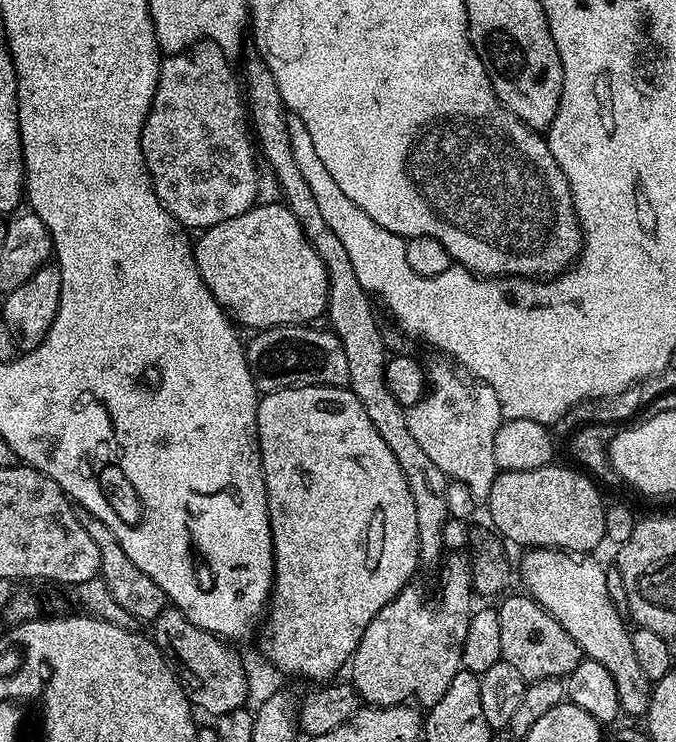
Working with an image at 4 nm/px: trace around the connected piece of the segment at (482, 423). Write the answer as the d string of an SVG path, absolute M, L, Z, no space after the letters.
M436 364L430 368L430 390L425 391L424 397L413 408L407 409L410 431L414 433L418 446L422 446L423 452L434 461L438 470L442 470L442 474L448 476L449 481L465 483L474 497L487 498L498 471L494 462L494 434L498 434L498 426L502 423L498 394L494 394L494 390L482 380L468 374L461 375L459 371L452 372L453 365L448 364Z

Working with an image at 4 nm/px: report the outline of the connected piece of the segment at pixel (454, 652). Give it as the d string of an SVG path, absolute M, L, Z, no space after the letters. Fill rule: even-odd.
M449 555L439 569L440 600L431 604L415 586L403 588L393 600L382 606L382 610L378 610L378 614L374 614L370 626L366 626L350 661L350 683L365 705L389 708L413 700L417 705L431 706L438 702L438 698L442 698L442 694L446 694L450 682L454 682L454 674L462 671L462 645L466 643L466 630L470 626L470 616L474 611L472 566L467 555L452 555L456 556Z

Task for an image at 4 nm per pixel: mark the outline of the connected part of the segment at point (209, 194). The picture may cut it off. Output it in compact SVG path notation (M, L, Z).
M206 39L197 40L182 52L165 55L160 62L158 86L152 99L152 109L144 123L140 145L152 189L164 203L164 209L188 230L203 230L218 222L226 222L226 218L234 218L253 208L258 200L258 152L250 135L246 96L241 81L236 81L238 72L232 69L232 64L230 57L213 40Z

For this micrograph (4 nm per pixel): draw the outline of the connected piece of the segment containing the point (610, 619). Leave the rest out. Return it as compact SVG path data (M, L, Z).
M533 548L523 555L520 576L528 587L525 588L527 595L551 612L587 659L602 662L602 666L610 670L610 678L614 678L618 690L621 713L625 717L647 717L653 681L646 678L634 654L632 632L624 625L625 617L612 604L606 568L595 560L595 555L562 552L558 548Z

